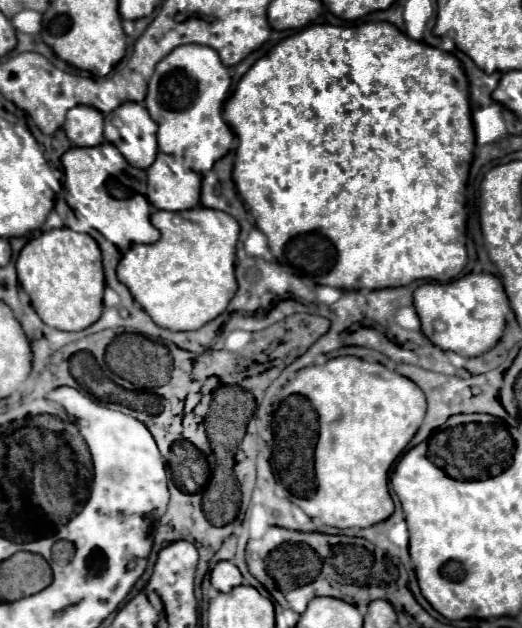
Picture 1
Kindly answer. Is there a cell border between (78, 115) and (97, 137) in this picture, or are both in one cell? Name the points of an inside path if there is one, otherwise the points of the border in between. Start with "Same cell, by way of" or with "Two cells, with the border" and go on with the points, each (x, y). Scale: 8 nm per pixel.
Same cell, by way of (97, 125)

